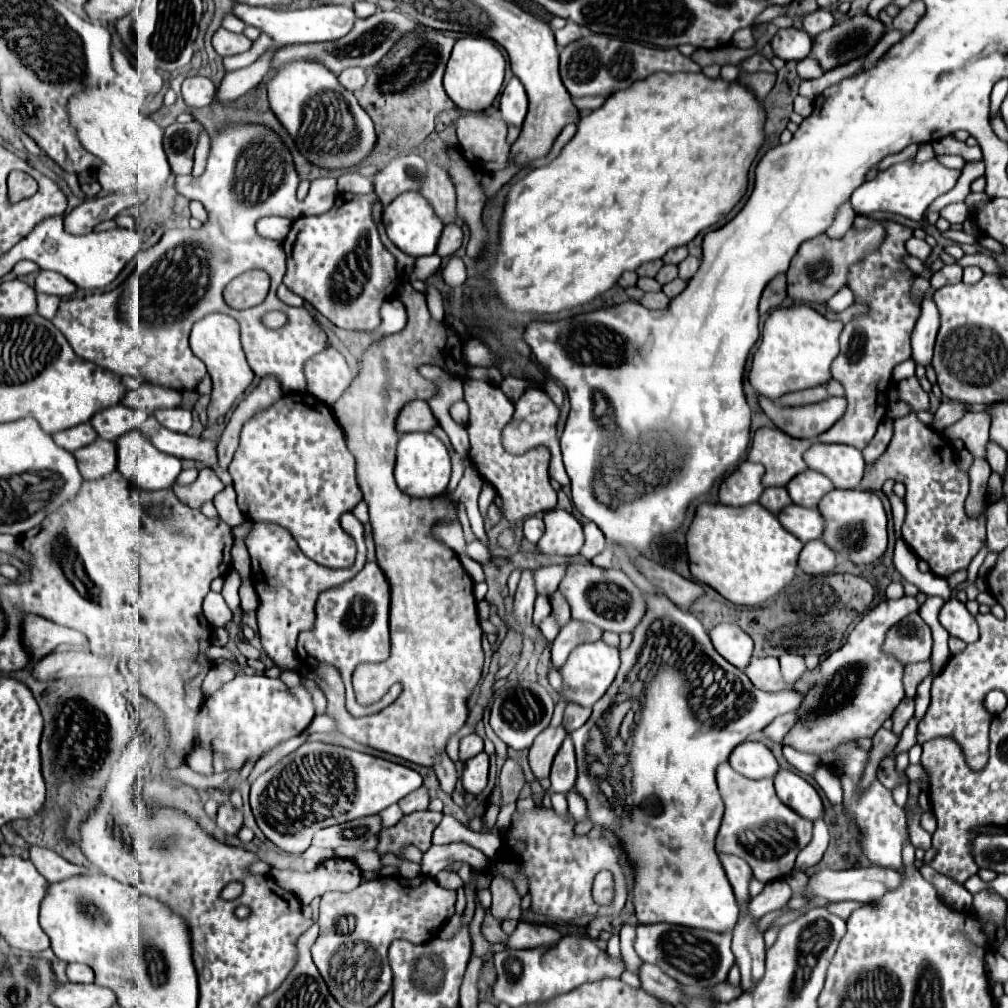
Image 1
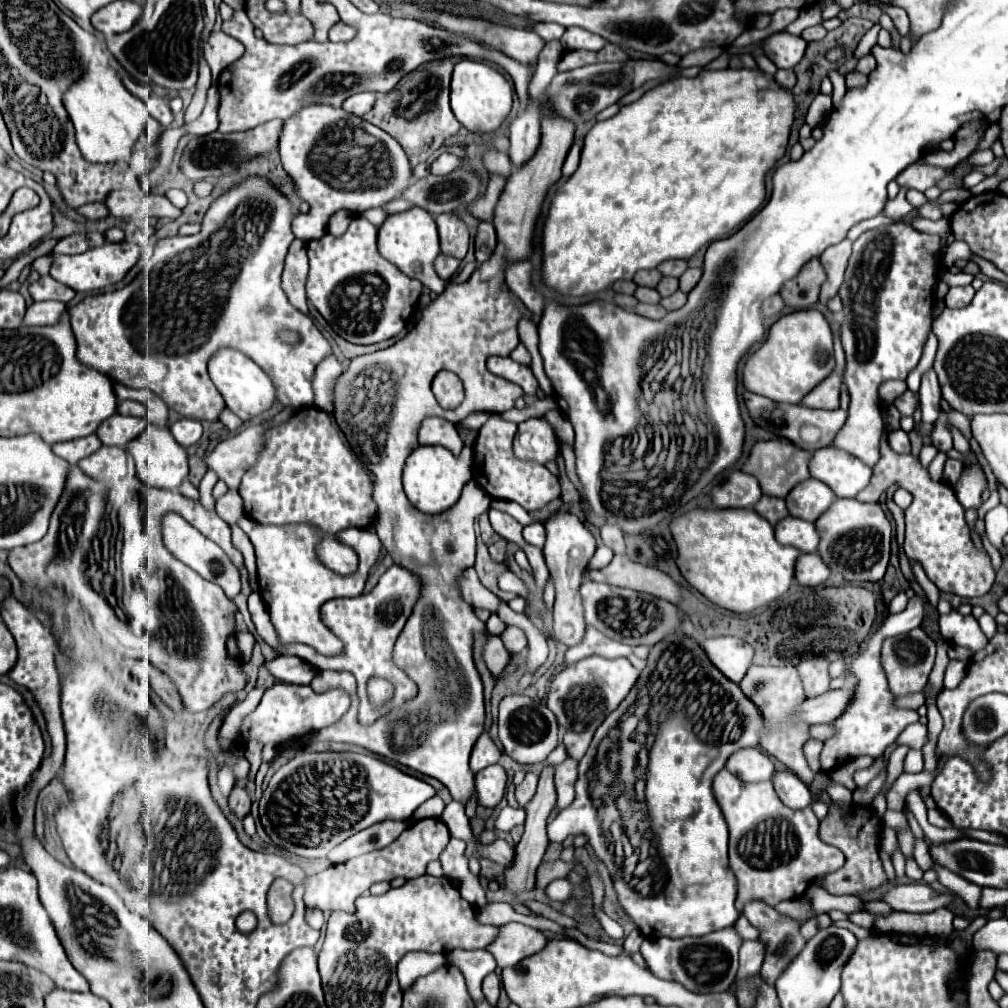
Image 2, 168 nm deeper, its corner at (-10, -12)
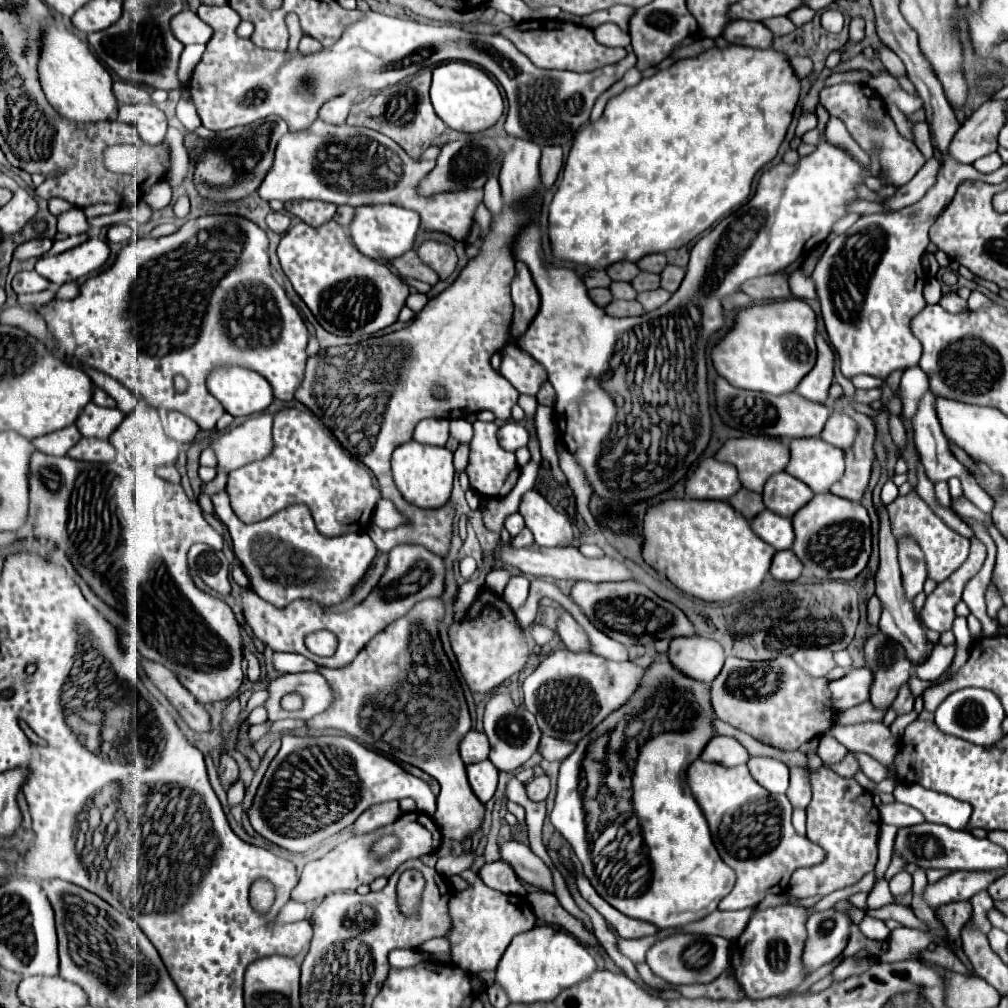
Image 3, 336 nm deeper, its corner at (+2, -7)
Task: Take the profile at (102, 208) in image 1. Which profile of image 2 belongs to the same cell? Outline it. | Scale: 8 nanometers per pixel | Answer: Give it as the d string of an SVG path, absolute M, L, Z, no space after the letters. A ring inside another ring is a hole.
M73 233L69 237L63 237L57 245L55 245L55 253L63 253L63 255L75 255L75 253L85 253L89 249L87 243L87 235L85 233Z

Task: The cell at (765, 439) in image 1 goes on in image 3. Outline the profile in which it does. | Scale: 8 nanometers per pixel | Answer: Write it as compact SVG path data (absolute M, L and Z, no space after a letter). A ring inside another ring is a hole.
M745 436L745 438L731 438L723 444L723 448L715 454L717 460L729 462L737 468L741 484L751 492L761 492L763 484L769 476L783 472L789 462L789 446L785 440L779 438L763 438L763 436Z

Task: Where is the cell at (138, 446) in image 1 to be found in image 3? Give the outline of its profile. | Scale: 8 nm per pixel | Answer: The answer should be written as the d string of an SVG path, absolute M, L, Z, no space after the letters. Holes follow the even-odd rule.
M139 400L137 408L123 418L123 422L117 426L117 430L109 436L109 442L115 446L115 450L121 450L131 466L143 464L147 468L157 468L163 464L173 464L177 460L179 444L171 440L161 426L159 414L155 408L151 408L145 400Z

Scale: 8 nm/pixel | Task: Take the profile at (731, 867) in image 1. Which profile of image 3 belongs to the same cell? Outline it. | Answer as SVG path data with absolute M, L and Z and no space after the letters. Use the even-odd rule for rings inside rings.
M777 906L775 912L755 910L749 918L747 928L735 940L731 952L733 976L747 998L769 998L787 994L803 984L807 970L803 970L803 946L807 940L807 908L805 906Z

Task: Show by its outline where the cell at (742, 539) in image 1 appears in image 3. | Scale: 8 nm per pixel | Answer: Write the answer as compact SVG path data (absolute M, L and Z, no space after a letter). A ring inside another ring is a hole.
M671 498L647 508L641 554L679 590L707 602L725 602L763 582L775 548L755 536L749 522L727 502Z

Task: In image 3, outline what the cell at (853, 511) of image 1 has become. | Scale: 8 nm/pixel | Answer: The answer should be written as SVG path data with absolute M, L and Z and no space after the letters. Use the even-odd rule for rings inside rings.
M831 492L815 494L791 522L795 530L793 552L815 578L853 580L867 566L871 554L871 522L867 510L859 502L839 498Z

